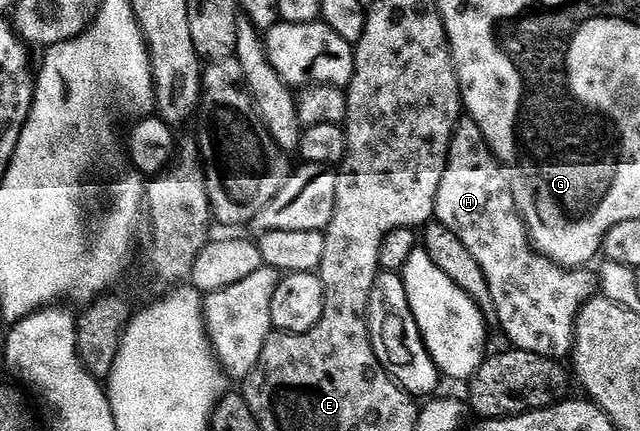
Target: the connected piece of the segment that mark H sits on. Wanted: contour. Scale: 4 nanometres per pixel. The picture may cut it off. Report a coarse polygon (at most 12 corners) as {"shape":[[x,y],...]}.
{"shape":[[468,117],[436,222],[479,261],[518,351],[565,361],[599,279],[534,250]]}

